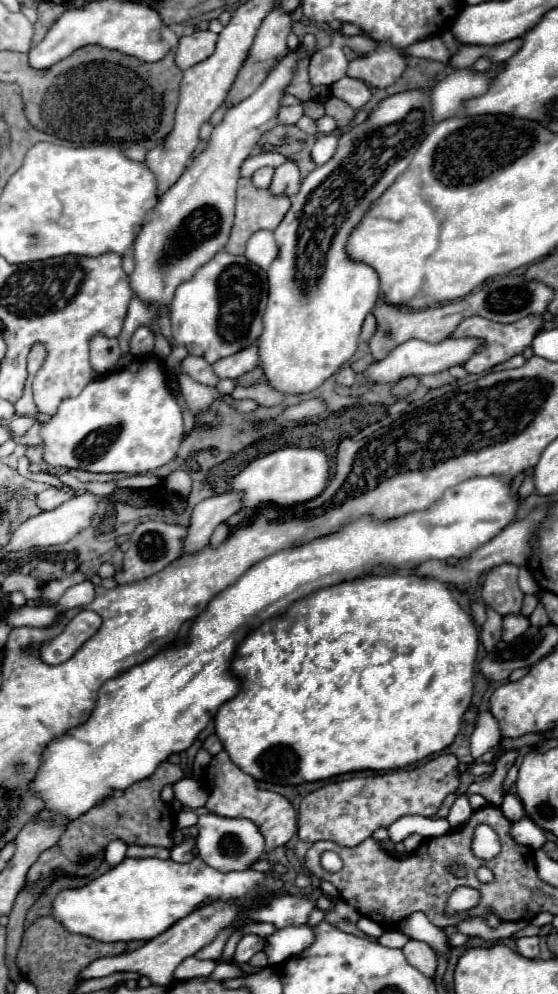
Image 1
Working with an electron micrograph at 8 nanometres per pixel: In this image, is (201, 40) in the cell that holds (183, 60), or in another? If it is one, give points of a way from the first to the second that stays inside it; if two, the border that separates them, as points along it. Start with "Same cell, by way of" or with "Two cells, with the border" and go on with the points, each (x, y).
Same cell, by way of (191, 49)

